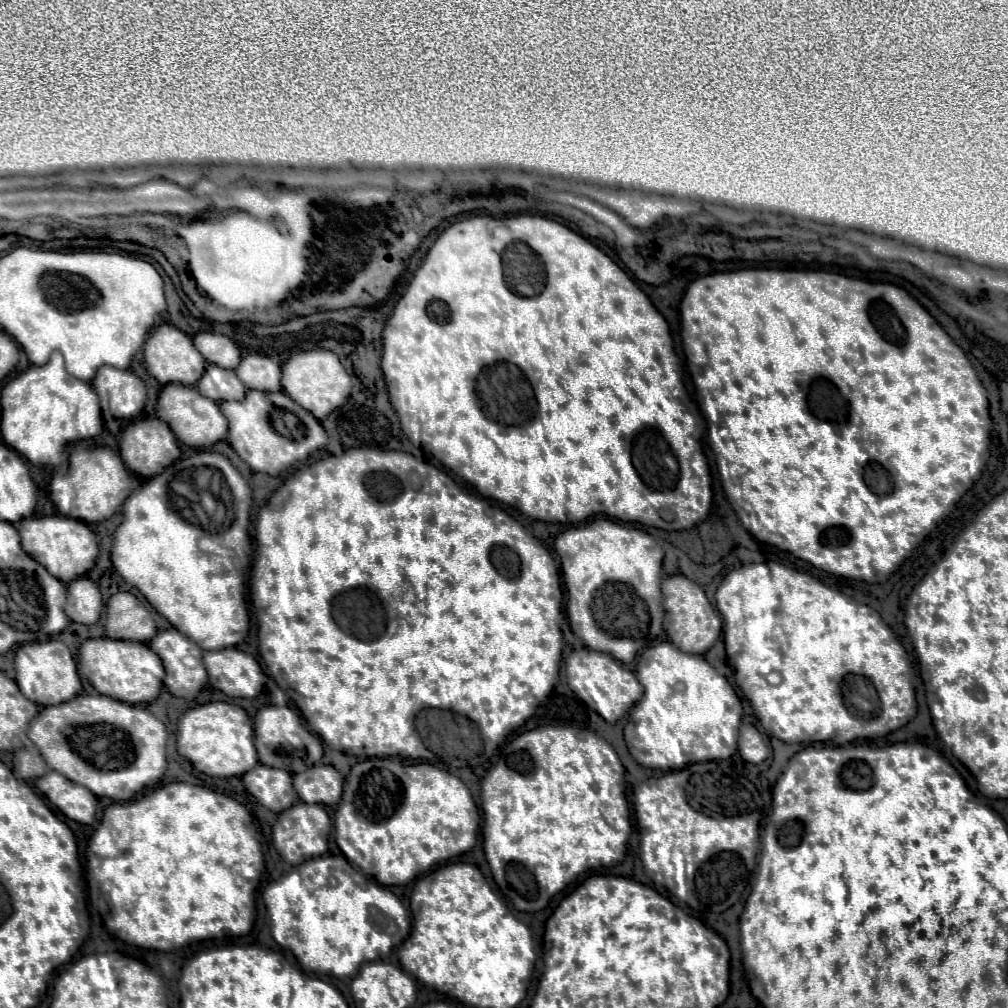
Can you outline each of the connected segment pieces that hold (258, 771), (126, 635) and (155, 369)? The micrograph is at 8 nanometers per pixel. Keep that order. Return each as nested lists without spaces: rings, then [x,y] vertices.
[[[257,764],[253,770],[243,774],[243,784],[247,792],[271,812],[283,812],[297,800],[291,774],[285,770]]]
[[[117,592],[107,602],[105,630],[115,640],[149,642],[155,634],[155,622],[149,610],[131,592]]]
[[[161,324],[157,330],[151,332],[151,336],[145,342],[143,348],[145,356],[145,368],[151,376],[155,376],[161,384],[183,384],[183,386],[193,386],[199,382],[205,370],[205,358],[197,354],[197,348],[193,346],[191,338],[177,330],[171,324]]]

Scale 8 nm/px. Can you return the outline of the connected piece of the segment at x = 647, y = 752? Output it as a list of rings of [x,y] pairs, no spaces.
[[[659,642],[657,646],[647,648],[637,662],[637,680],[643,684],[645,694],[633,706],[631,720],[625,726],[625,742],[631,756],[647,768],[659,770],[681,770],[693,762],[707,760],[725,760],[737,750],[737,730],[741,724],[741,702],[727,682],[725,676],[705,662],[701,656],[685,654],[677,650],[671,642]]]

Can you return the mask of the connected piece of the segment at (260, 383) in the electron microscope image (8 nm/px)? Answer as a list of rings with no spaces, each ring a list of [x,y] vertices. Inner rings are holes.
[[[249,354],[241,360],[241,366],[237,366],[237,376],[241,382],[259,392],[279,392],[281,390],[281,366],[273,362],[267,356],[261,354]]]

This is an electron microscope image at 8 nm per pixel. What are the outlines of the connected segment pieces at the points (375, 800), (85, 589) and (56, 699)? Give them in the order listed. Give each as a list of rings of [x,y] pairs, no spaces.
[[[371,758],[355,764],[345,778],[339,808],[337,846],[350,863],[383,886],[407,884],[435,864],[469,852],[479,826],[479,810],[457,776],[433,764],[407,764],[399,758]]]
[[[77,578],[67,586],[65,614],[79,624],[95,624],[101,616],[103,598],[89,578]]]
[[[53,639],[19,646],[15,654],[15,682],[25,698],[41,706],[55,706],[67,702],[83,690],[69,648],[63,642]]]

